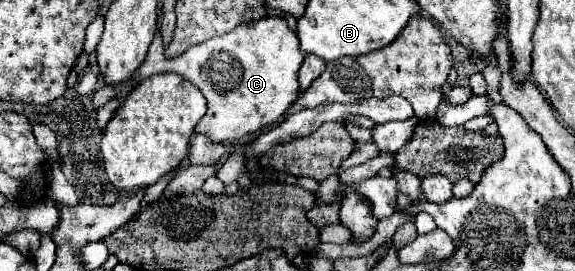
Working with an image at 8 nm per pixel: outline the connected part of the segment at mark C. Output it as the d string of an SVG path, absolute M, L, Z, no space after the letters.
M264 16L252 24L238 24L234 30L194 44L182 56L171 60L164 56L162 37L157 32L134 78L127 83L101 87L93 96L94 108L100 109L112 97L125 100L135 86L151 75L178 72L190 78L208 100L208 112L196 124L194 132L204 134L212 142L234 142L282 120L284 112L298 98L298 70L302 60L304 54L300 52L298 36L282 16Z

